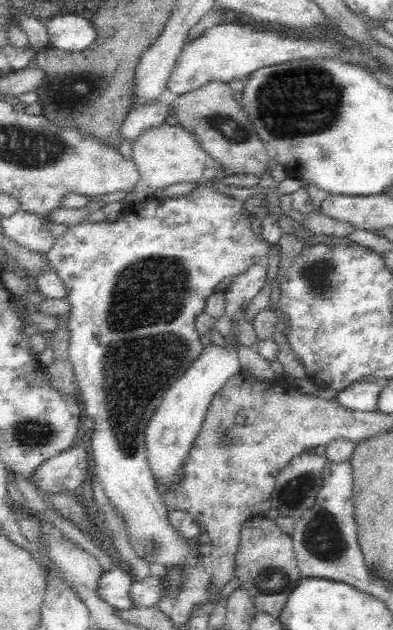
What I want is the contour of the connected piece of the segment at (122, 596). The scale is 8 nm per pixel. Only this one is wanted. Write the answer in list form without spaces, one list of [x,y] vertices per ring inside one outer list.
[[[128,567],[111,569],[103,572],[103,578],[99,580],[99,592],[103,599],[115,605],[118,609],[129,610],[135,607],[135,601],[131,599],[131,586],[134,573]]]

